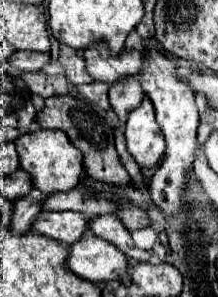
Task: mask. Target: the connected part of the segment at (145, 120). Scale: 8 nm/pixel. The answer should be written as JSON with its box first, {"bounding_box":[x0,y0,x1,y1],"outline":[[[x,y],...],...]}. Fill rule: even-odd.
{"bounding_box":[125,99,165,169],"outline":[[[143,99],[143,103],[129,113],[125,123],[125,141],[127,151],[141,169],[153,169],[161,161],[161,155],[165,153],[165,139],[161,139],[149,99]]]}

